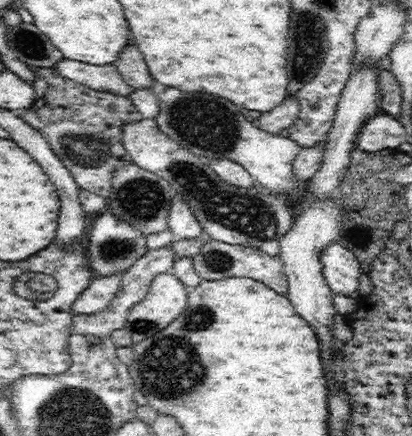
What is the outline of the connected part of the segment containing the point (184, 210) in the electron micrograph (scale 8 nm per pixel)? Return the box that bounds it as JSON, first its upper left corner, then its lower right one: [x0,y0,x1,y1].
[168,195,202,241]

